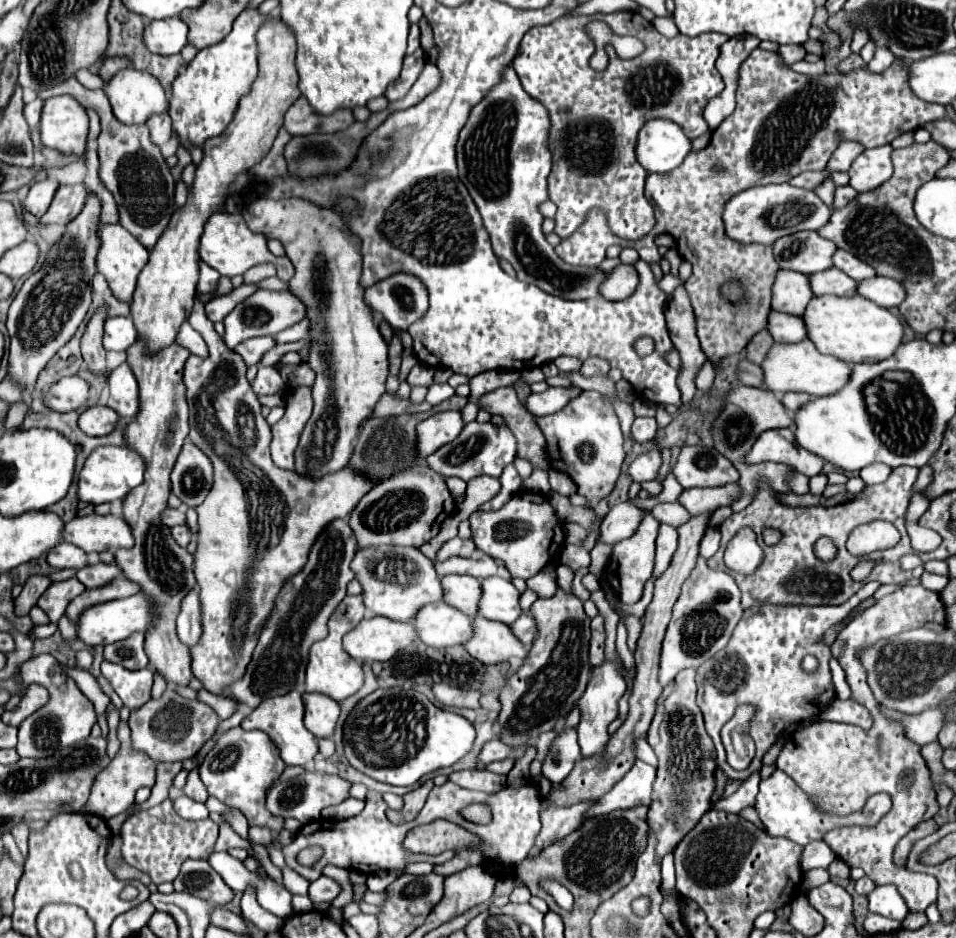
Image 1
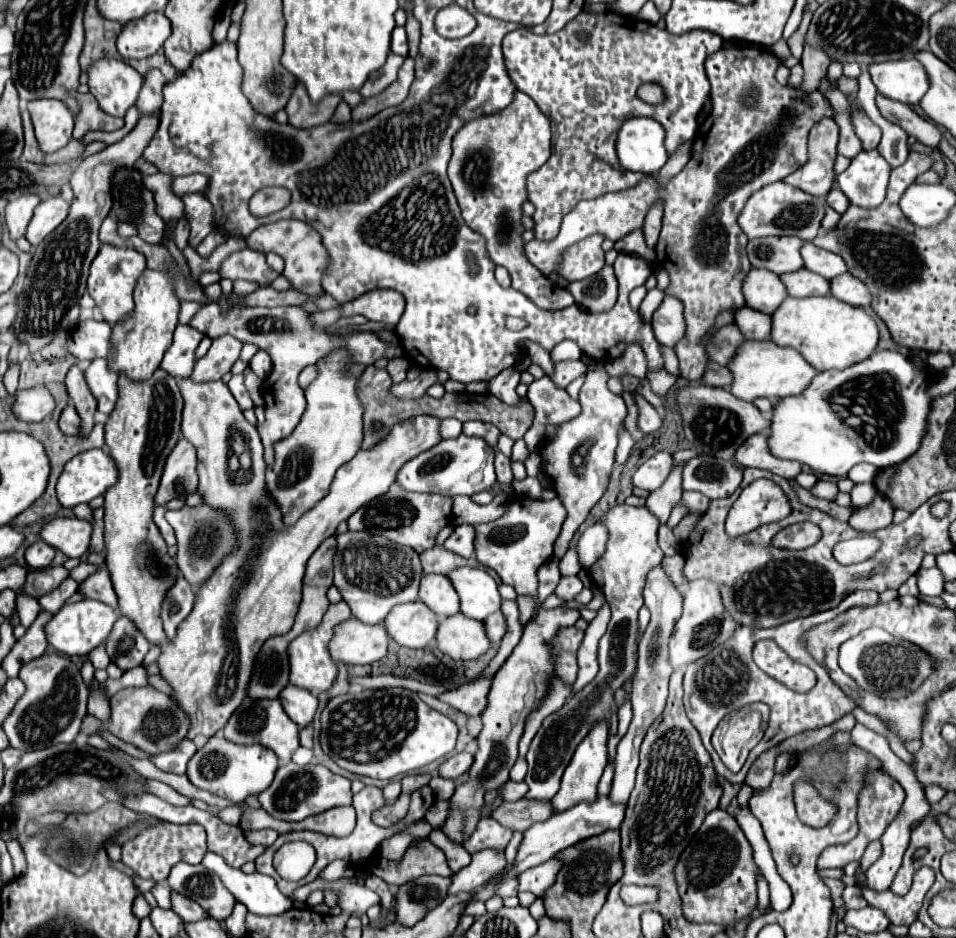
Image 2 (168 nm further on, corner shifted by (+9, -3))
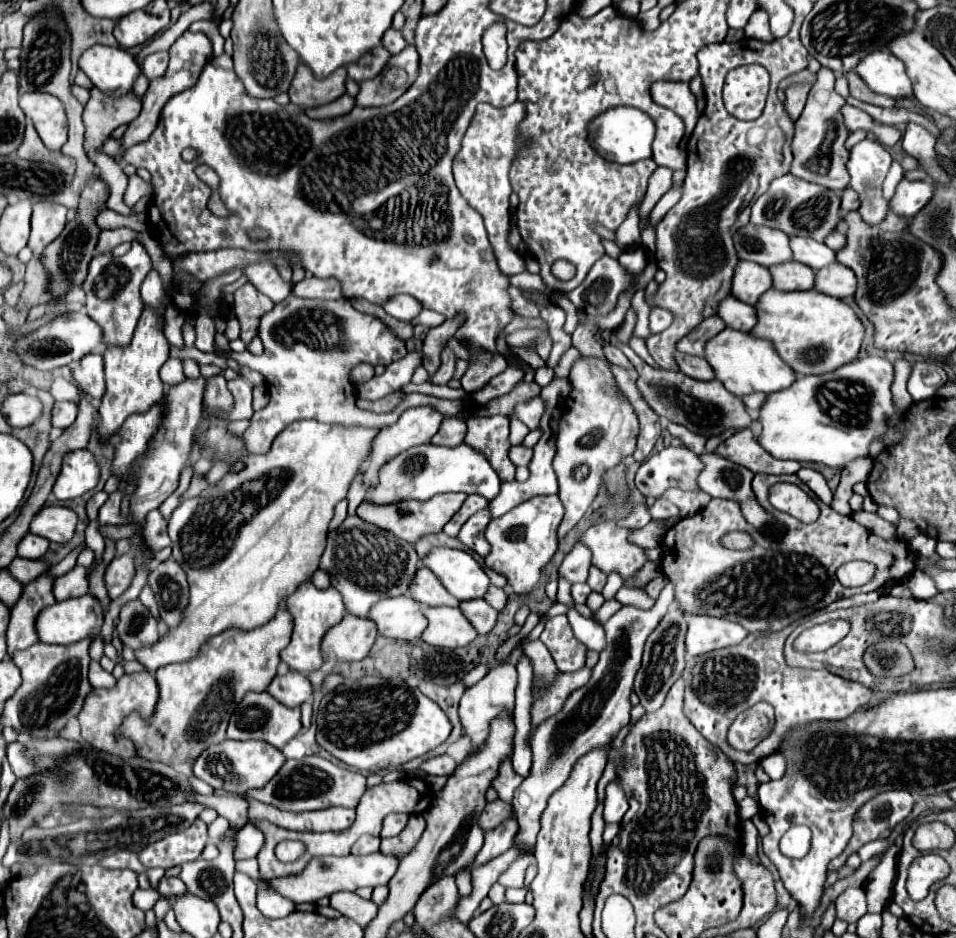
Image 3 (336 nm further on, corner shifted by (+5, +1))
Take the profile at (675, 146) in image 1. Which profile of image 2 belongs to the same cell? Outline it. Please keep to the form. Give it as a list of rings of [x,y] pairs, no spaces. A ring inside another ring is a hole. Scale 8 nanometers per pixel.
[[[653,118],[625,120],[615,140],[619,164],[631,172],[659,172],[669,158],[663,146],[663,138],[665,132]]]

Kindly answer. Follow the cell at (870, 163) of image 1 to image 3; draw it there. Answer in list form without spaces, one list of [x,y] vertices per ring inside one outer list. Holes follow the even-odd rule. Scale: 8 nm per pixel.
[[[865,138],[863,142],[855,144],[853,150],[851,150],[851,158],[847,162],[847,170],[849,170],[849,186],[859,194],[859,200],[861,200],[861,208],[859,208],[859,214],[863,216],[863,220],[867,224],[879,224],[885,214],[887,214],[887,208],[889,208],[889,202],[883,198],[883,180],[887,176],[887,170],[891,166],[893,158],[891,154],[885,150],[885,146],[877,140],[869,140]]]

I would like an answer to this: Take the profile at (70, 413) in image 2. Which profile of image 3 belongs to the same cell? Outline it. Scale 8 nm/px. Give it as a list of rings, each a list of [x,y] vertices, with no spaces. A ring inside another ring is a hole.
[[[55,402],[53,408],[53,428],[65,430],[77,418],[77,404],[75,402]]]

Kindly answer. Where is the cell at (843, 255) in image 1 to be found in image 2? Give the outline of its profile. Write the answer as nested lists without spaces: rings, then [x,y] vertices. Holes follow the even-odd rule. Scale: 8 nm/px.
[[[811,242],[801,246],[801,258],[805,260],[805,268],[807,270],[811,270],[815,274],[821,274],[827,280],[847,272],[847,266],[845,266],[841,256],[837,256],[833,252],[827,252],[823,248],[817,248]]]

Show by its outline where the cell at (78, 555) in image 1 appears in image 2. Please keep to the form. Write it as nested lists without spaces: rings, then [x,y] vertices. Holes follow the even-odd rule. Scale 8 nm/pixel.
[[[37,540],[35,544],[31,544],[31,546],[25,550],[25,560],[27,560],[27,564],[29,564],[31,568],[35,568],[35,570],[47,568],[47,566],[51,564],[53,556],[55,556],[55,550],[53,550],[49,544],[45,544],[43,540]]]

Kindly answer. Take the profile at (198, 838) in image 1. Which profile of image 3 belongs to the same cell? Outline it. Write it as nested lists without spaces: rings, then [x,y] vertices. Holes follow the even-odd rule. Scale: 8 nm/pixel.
[[[195,820],[183,832],[173,832],[149,846],[145,846],[137,856],[145,868],[173,868],[185,862],[197,860],[207,844],[207,824]]]

